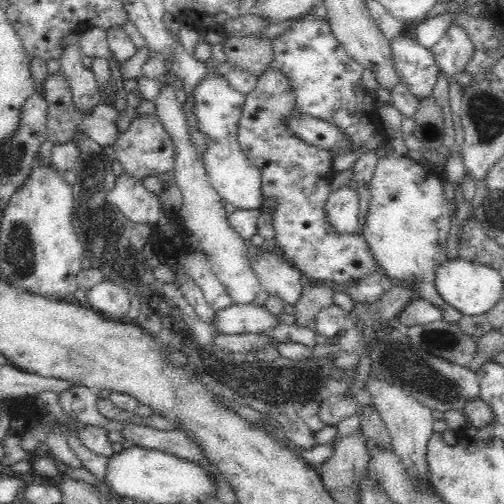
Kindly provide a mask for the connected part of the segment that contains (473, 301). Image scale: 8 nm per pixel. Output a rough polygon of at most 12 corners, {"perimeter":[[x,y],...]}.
{"perimeter":[[447,259],[439,296],[463,316],[486,315],[503,299],[500,273]]}

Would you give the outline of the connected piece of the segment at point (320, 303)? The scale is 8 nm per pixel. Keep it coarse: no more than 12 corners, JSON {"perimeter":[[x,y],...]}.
{"perimeter":[[317,281],[304,286],[291,310],[298,325],[312,327],[317,313],[332,306],[334,291]]}

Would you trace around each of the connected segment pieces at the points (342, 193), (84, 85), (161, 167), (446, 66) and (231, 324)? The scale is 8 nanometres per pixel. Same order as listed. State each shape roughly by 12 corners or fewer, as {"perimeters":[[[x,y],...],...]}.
{"perimeters":[[[341,186],[329,194],[325,209],[334,230],[360,230],[356,188]],[[77,44],[66,45],[59,66],[84,112],[101,104],[94,73]],[[157,115],[112,145],[132,178],[168,177],[174,143]],[[452,22],[431,48],[448,80],[472,54],[468,33]],[[236,304],[217,312],[222,334],[266,334],[280,325],[265,306]]]}

